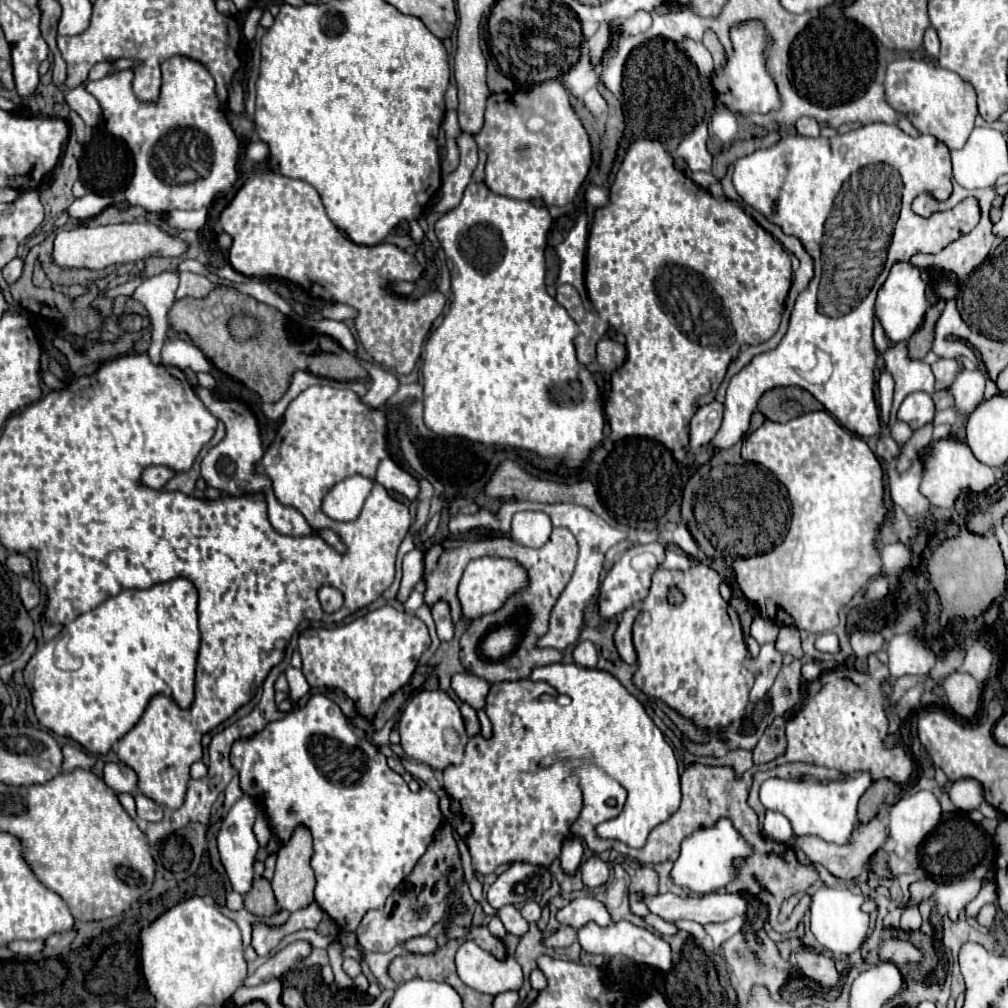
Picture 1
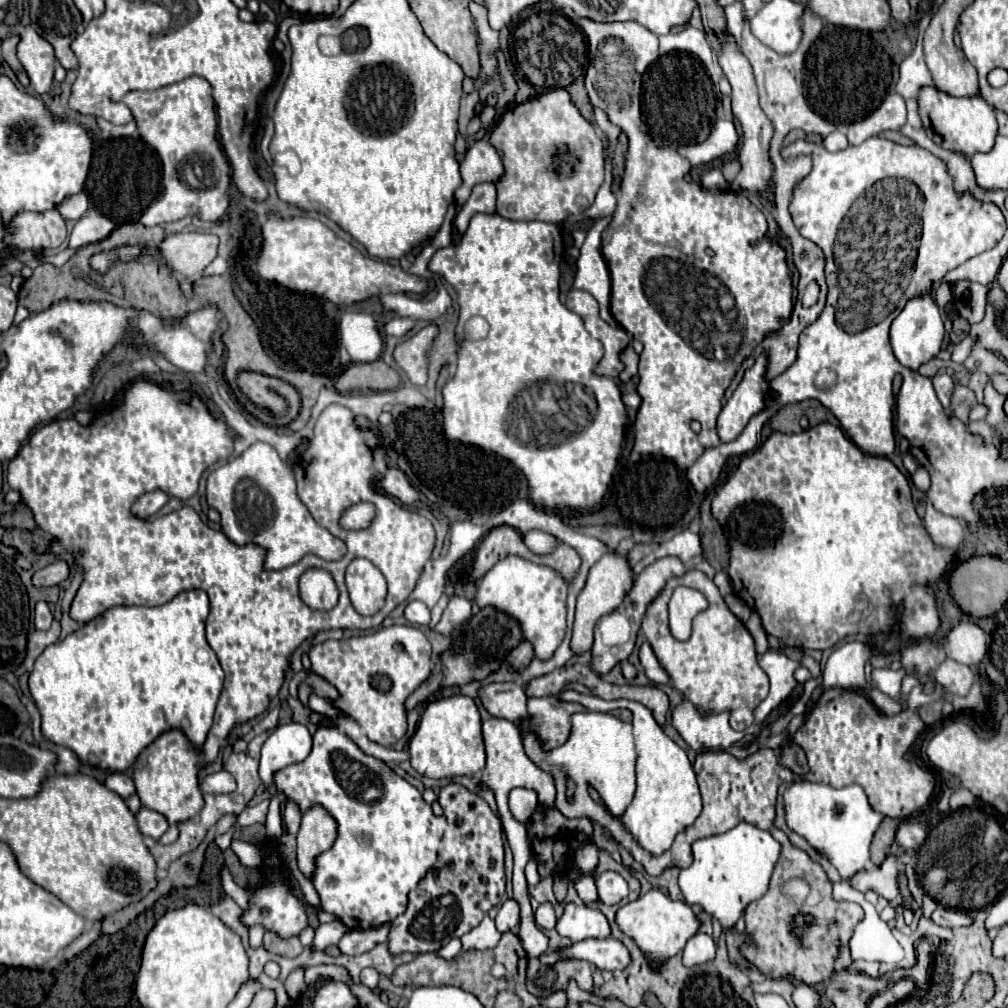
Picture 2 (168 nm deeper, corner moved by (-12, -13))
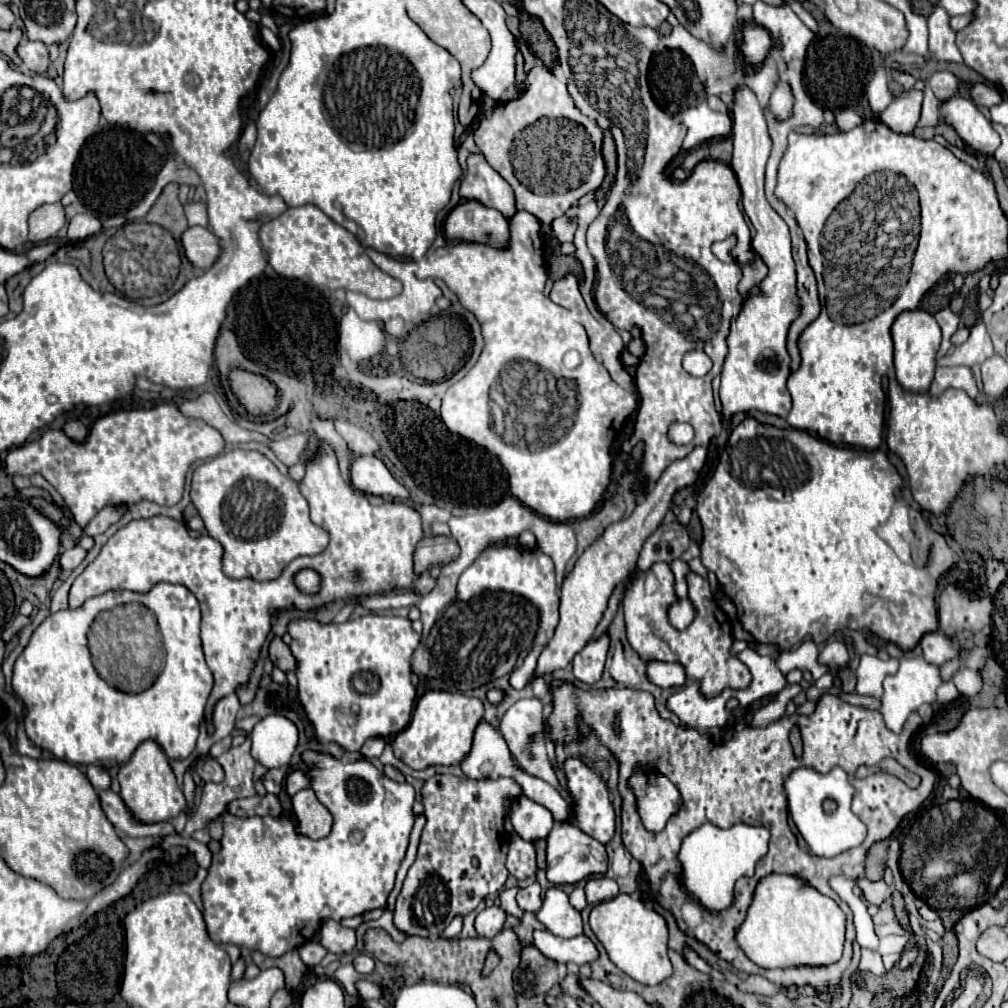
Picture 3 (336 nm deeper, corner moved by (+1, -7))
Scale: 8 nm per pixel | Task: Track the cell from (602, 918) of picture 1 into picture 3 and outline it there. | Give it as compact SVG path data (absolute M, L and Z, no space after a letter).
M553 886L545 892L543 906L537 912L537 920L555 936L573 938L583 934L581 914L569 904L567 894Z

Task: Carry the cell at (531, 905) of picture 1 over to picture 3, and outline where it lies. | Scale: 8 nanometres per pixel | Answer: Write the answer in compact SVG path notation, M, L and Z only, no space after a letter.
M535 882L521 888L517 894L517 904L525 912L537 912L541 908L541 886Z

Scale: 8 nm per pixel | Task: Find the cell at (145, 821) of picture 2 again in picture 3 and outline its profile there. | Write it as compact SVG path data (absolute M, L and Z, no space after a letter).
M101 790L99 792L101 808L107 816L107 820L117 828L123 830L127 836L169 836L175 834L175 828L169 822L159 822L159 824L139 824L133 820L129 810L125 808L123 800L119 794L111 790Z

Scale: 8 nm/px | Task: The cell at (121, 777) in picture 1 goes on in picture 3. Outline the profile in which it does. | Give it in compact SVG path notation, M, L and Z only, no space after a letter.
M89 766L89 768L87 768L87 778L89 778L89 782L93 784L93 788L95 788L97 792L107 790L109 784L111 784L109 772L103 770L103 768L99 768L99 766Z

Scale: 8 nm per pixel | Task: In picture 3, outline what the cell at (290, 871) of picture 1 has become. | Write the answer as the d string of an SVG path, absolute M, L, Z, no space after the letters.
M311 788L299 790L293 796L293 812L299 820L297 830L309 838L325 838L331 830L333 816L329 810L317 800Z

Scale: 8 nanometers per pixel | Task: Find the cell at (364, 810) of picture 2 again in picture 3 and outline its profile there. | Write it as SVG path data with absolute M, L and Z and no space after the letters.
M305 752L305 762L311 762L313 768L309 770L309 776L313 778L313 790L319 798L319 802L323 804L331 815L333 816L333 830L327 838L319 838L319 840L313 840L313 838L307 838L307 836L301 836L295 828L297 828L297 822L295 818L289 814L289 816L273 817L266 815L263 817L239 817L235 814L229 814L227 810L221 814L221 820L223 820L223 838L221 838L221 850L217 854L213 854L213 862L211 862L211 868L207 872L207 878L205 882L201 884L201 900L203 900L203 920L205 920L205 926L207 926L207 934L211 940L219 942L219 944L235 944L239 948L247 948L247 950L259 950L261 954L265 956L271 956L271 958L277 958L277 956L283 956L287 950L297 950L301 944L305 944L319 928L325 920L337 920L341 922L343 918L351 918L351 916L357 916L357 914L363 914L367 910L373 910L373 908L381 908L387 904L387 896L391 894L393 890L393 884L395 884L395 874L405 858L405 850L407 850L407 844L409 844L409 834L411 834L411 828L413 828L413 800L415 800L415 790L411 784L403 782L395 782L391 778L387 778L385 774L381 774L373 764L369 764L367 760L357 760L357 762L343 762L343 760L335 760L327 754L315 754L315 752Z

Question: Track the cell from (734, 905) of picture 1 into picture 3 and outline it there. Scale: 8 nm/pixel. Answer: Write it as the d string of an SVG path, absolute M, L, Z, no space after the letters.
M619 894L591 910L589 924L597 940L605 946L609 960L639 984L655 986L673 974L667 956L667 924L665 920L639 898Z

